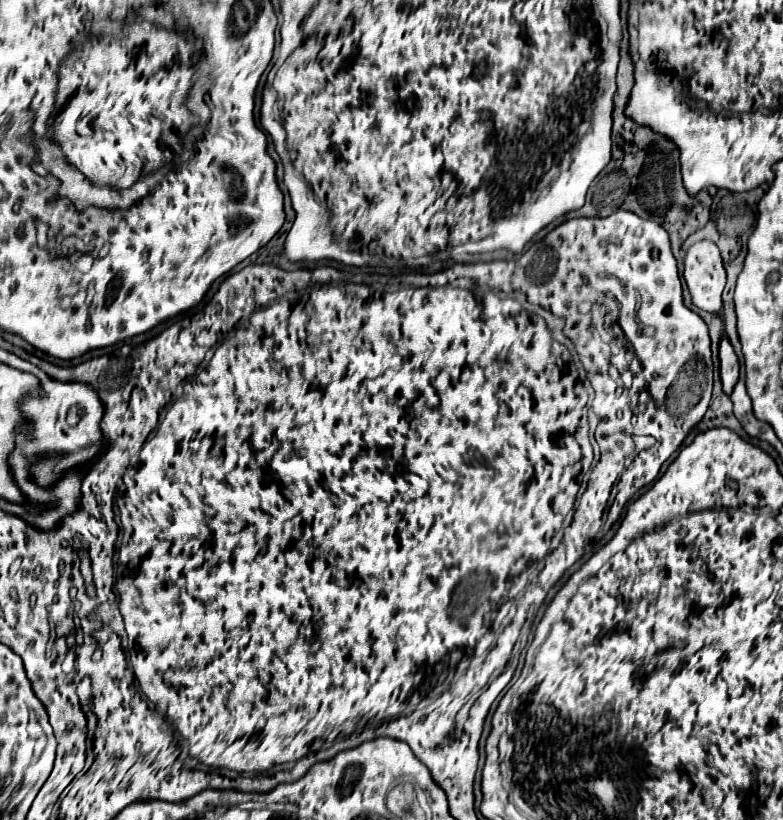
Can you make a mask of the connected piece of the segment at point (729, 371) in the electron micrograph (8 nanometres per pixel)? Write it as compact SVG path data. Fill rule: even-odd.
M727 337L721 339L719 343L719 359L721 359L721 381L723 381L723 391L731 395L735 383L739 381L739 361L737 355L729 343Z

